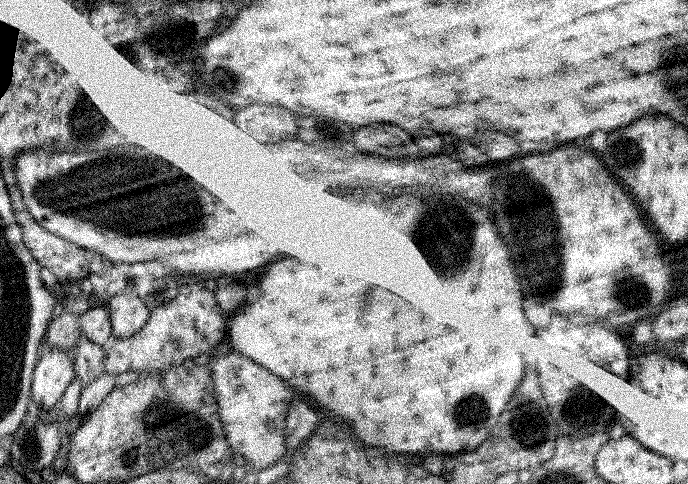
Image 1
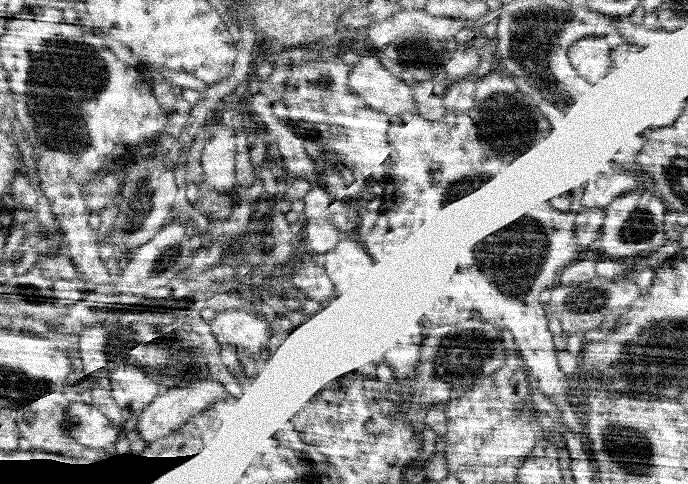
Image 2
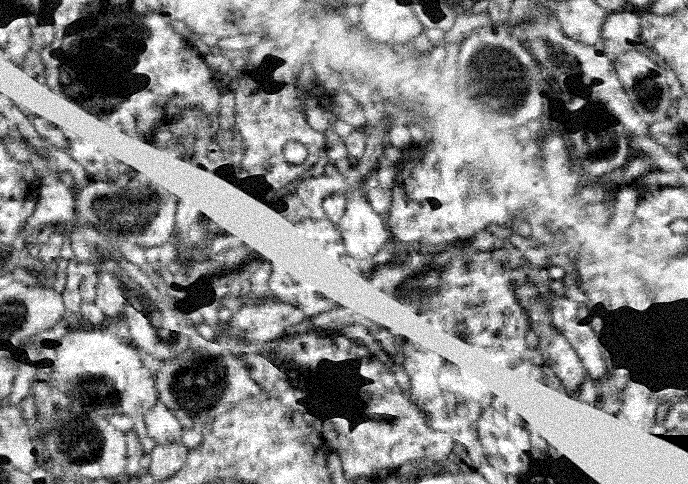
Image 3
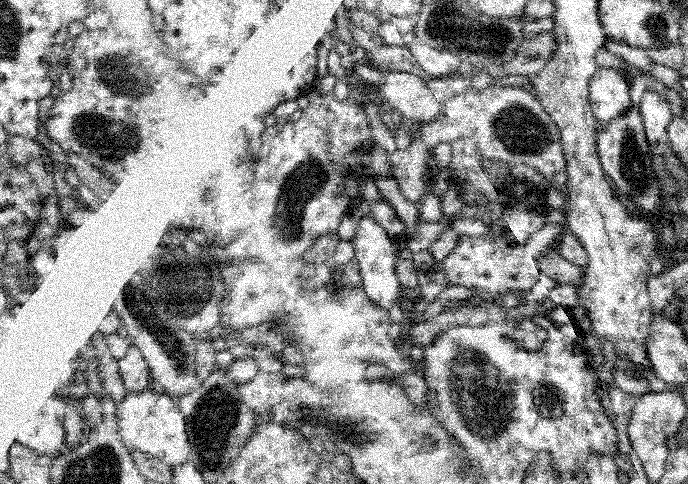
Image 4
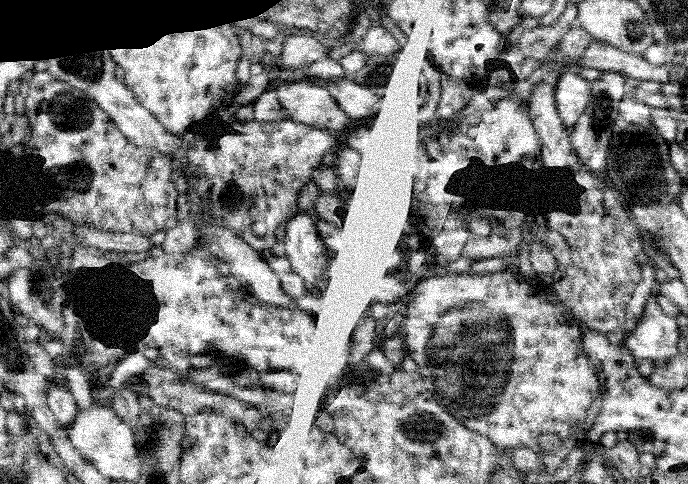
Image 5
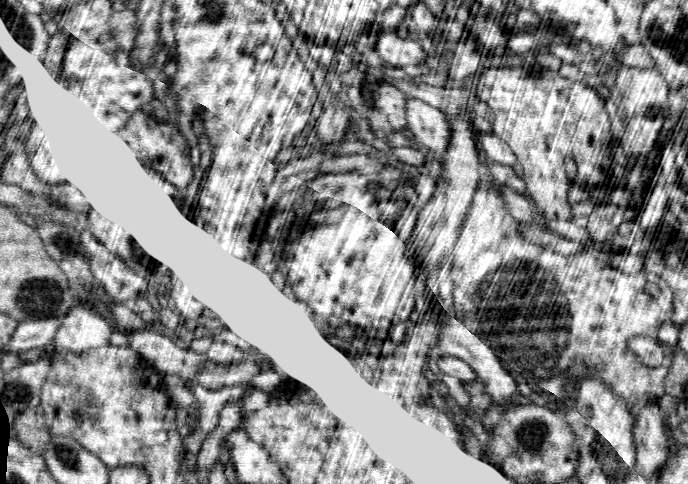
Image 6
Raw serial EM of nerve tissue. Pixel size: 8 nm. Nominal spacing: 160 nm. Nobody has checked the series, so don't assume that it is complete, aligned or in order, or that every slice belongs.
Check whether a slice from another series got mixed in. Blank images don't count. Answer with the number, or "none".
1

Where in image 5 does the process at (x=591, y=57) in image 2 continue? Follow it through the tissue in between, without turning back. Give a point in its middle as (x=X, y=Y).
(x=572, y=93)

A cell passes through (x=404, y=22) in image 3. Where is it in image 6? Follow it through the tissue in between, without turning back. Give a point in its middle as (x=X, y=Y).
(x=395, y=51)

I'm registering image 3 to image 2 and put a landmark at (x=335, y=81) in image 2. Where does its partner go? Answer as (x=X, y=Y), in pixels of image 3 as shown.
(x=357, y=27)

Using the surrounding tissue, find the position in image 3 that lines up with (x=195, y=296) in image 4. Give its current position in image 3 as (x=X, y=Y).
(x=138, y=224)

